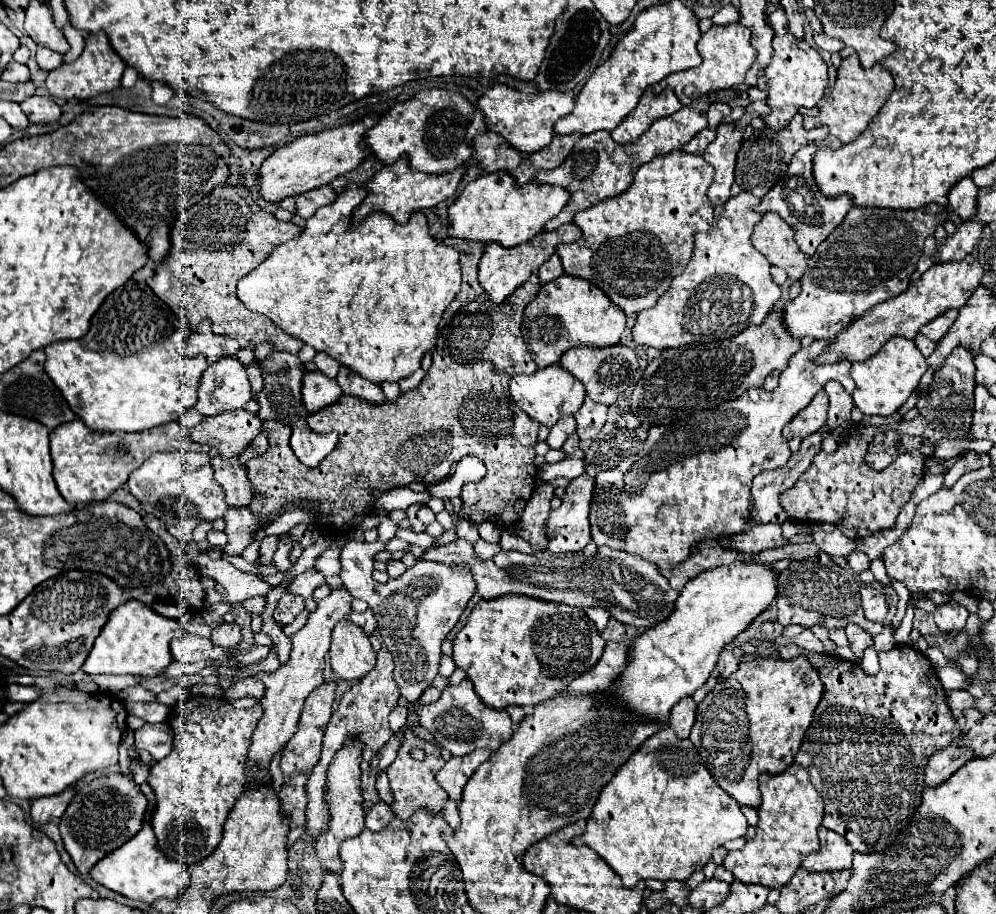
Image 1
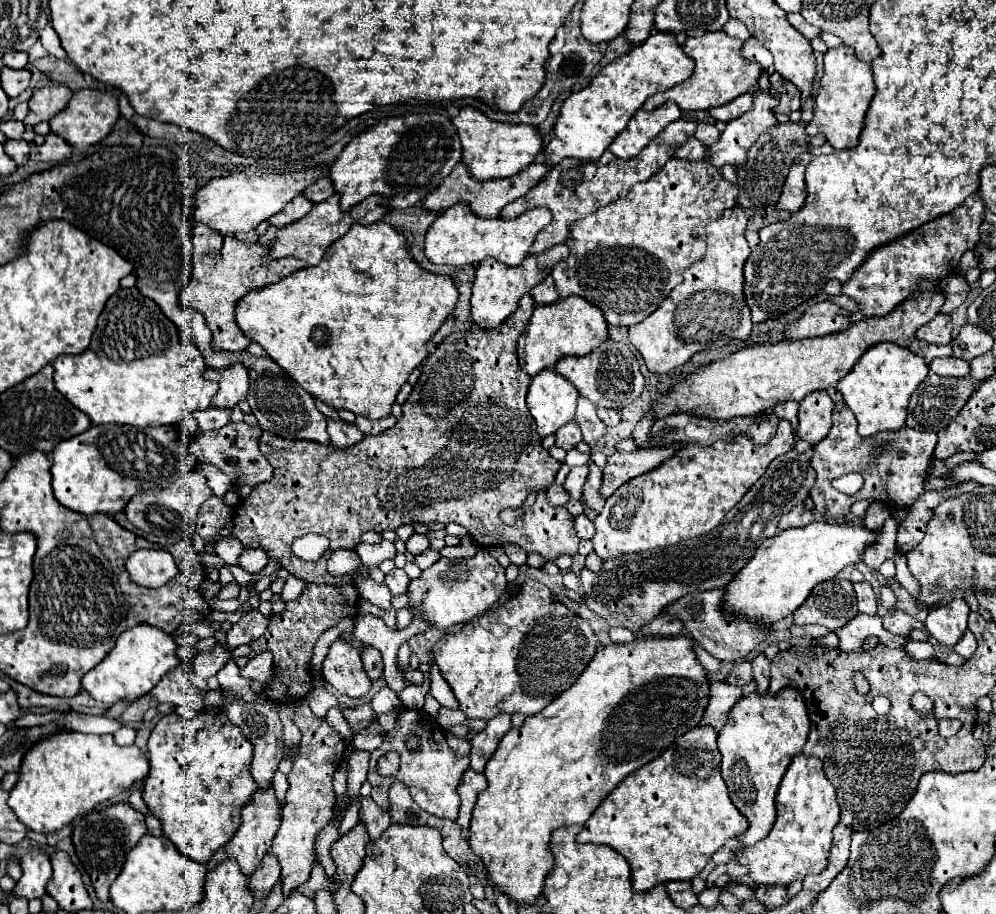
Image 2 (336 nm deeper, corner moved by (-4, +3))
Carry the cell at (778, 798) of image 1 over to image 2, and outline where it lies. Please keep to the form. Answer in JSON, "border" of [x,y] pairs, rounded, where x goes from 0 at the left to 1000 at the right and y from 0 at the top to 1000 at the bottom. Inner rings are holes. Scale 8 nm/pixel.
{"border":[[[800,825],[784,853],[778,882],[780,897],[770,917],[738,932],[740,943],[752,952],[750,958],[760,967],[794,967],[806,963],[810,956],[826,954],[834,926],[834,908],[842,899],[840,869],[826,849],[826,834],[818,827]]]}

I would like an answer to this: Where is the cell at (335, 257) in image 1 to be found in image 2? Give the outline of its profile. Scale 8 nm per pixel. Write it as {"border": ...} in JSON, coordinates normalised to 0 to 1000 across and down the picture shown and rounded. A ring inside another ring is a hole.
{"border":[[[377,243],[377,245],[370,245],[370,247],[364,247],[364,245],[356,245],[352,247],[352,252],[340,260],[334,269],[330,269],[330,274],[326,276],[326,282],[322,284],[320,291],[308,291],[284,306],[280,306],[278,311],[272,311],[272,313],[266,313],[266,315],[260,315],[260,317],[250,317],[238,333],[238,339],[236,339],[236,350],[240,354],[240,359],[254,372],[254,374],[260,374],[268,387],[296,416],[300,418],[310,431],[314,431],[316,435],[332,442],[334,446],[348,446],[352,449],[354,453],[362,453],[366,457],[389,457],[393,453],[393,444],[397,440],[397,433],[401,429],[401,425],[409,418],[411,409],[415,407],[417,400],[421,400],[427,392],[429,392],[429,372],[443,359],[443,354],[449,350],[449,346],[455,341],[457,337],[457,330],[459,330],[459,313],[457,309],[451,304],[451,302],[445,302],[445,300],[433,300],[429,295],[425,295],[417,284],[415,280],[411,278],[409,274],[409,263],[407,258],[393,249],[393,245],[387,245],[387,243]]]}

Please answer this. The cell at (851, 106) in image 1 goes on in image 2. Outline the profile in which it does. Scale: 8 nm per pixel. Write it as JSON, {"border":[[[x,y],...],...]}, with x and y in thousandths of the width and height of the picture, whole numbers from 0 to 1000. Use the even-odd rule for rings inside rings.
{"border":[[[844,48],[842,53],[832,53],[828,59],[828,81],[824,85],[824,98],[818,107],[817,129],[812,138],[824,138],[822,144],[830,149],[830,155],[838,164],[858,162],[862,155],[862,147],[866,142],[868,123],[872,118],[874,107],[879,105],[877,79],[874,70],[858,63],[858,55],[854,50]]]}

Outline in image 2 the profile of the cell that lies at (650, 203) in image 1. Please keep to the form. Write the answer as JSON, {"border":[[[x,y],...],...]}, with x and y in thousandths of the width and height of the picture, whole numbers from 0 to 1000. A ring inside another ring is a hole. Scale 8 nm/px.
{"border":[[[674,173],[660,190],[652,197],[642,199],[634,206],[634,210],[601,228],[597,234],[583,239],[573,245],[571,252],[571,282],[559,287],[553,302],[557,304],[557,313],[563,326],[579,322],[589,330],[597,333],[605,339],[607,350],[613,357],[636,357],[648,350],[654,341],[662,337],[662,333],[672,324],[672,319],[686,309],[686,298],[696,291],[708,276],[708,247],[720,241],[726,230],[736,228],[740,223],[738,201],[730,199],[722,184],[712,177],[696,177],[696,175],[680,175]]]}

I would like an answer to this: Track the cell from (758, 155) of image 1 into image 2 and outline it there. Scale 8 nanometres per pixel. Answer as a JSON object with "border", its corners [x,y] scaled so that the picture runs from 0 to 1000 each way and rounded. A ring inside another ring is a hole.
{"border":[[[790,133],[790,136],[780,136],[776,147],[768,144],[760,151],[760,155],[754,160],[750,177],[746,184],[742,184],[742,217],[740,223],[748,228],[762,228],[762,225],[778,225],[782,219],[784,204],[790,195],[790,188],[798,175],[798,171],[812,166],[814,164],[814,151],[808,147],[808,136],[806,133]]]}

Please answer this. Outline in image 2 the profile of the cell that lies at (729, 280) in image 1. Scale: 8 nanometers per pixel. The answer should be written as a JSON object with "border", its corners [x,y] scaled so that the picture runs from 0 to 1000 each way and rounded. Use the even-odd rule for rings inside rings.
{"border":[[[738,225],[710,247],[708,280],[686,300],[686,309],[646,352],[632,359],[632,374],[644,385],[650,403],[670,409],[688,398],[698,385],[712,385],[734,372],[748,372],[754,365],[754,339],[746,322],[746,291],[754,278],[748,263],[748,247],[759,228]]]}

